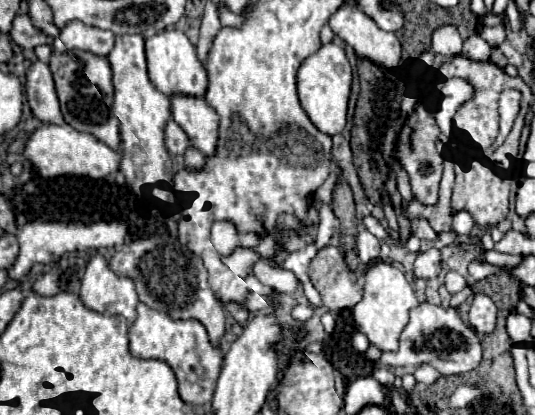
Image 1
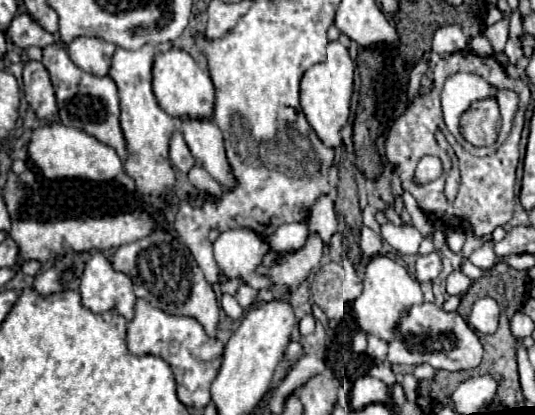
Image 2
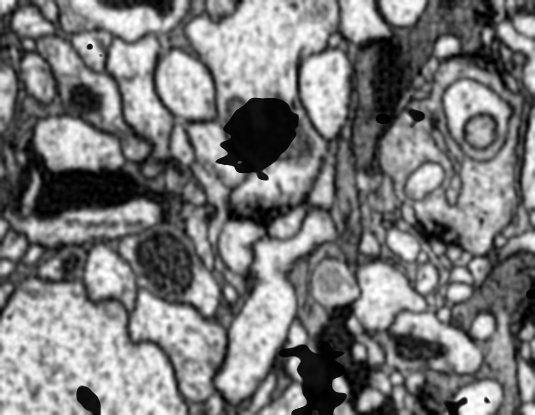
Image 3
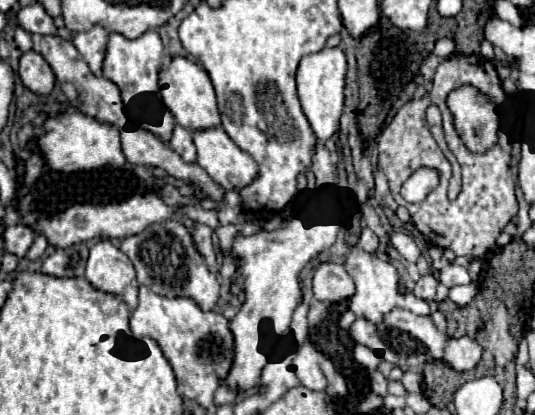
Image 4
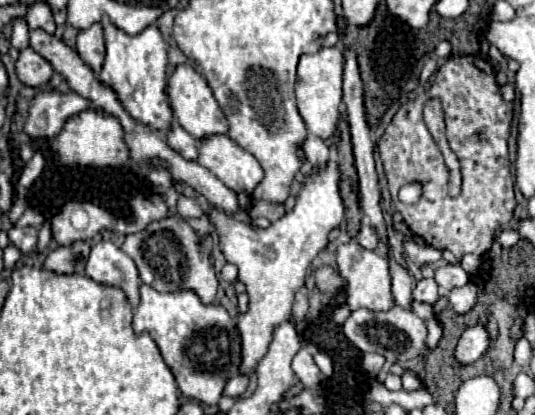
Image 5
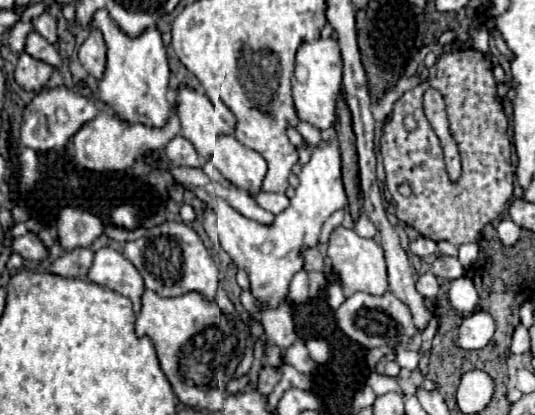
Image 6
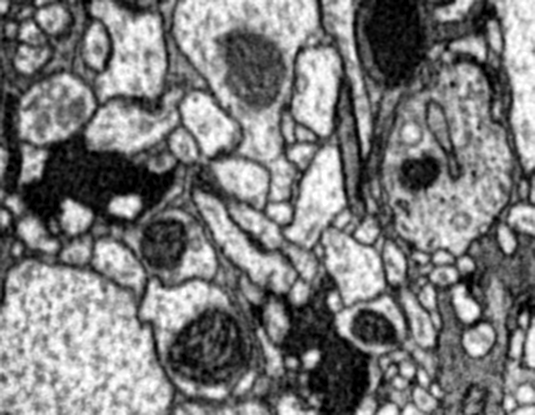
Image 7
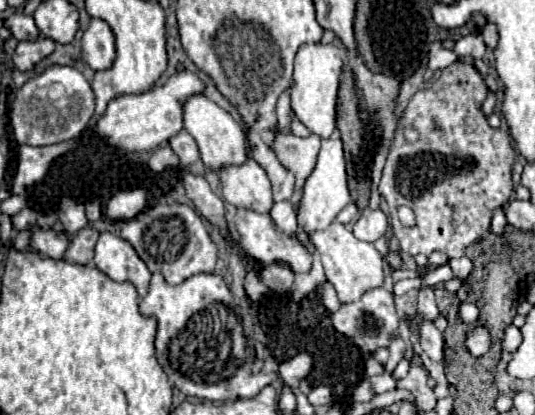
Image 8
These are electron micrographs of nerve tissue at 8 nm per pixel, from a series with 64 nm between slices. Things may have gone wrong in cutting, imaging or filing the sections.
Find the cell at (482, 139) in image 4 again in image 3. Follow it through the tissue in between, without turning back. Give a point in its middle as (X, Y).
(466, 100)

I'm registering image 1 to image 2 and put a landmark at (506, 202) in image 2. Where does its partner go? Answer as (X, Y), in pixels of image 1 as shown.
(502, 203)

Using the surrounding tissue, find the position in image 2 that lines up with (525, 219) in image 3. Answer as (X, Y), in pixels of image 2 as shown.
(525, 212)

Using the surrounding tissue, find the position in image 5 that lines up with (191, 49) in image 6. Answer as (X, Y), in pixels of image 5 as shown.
(191, 40)

